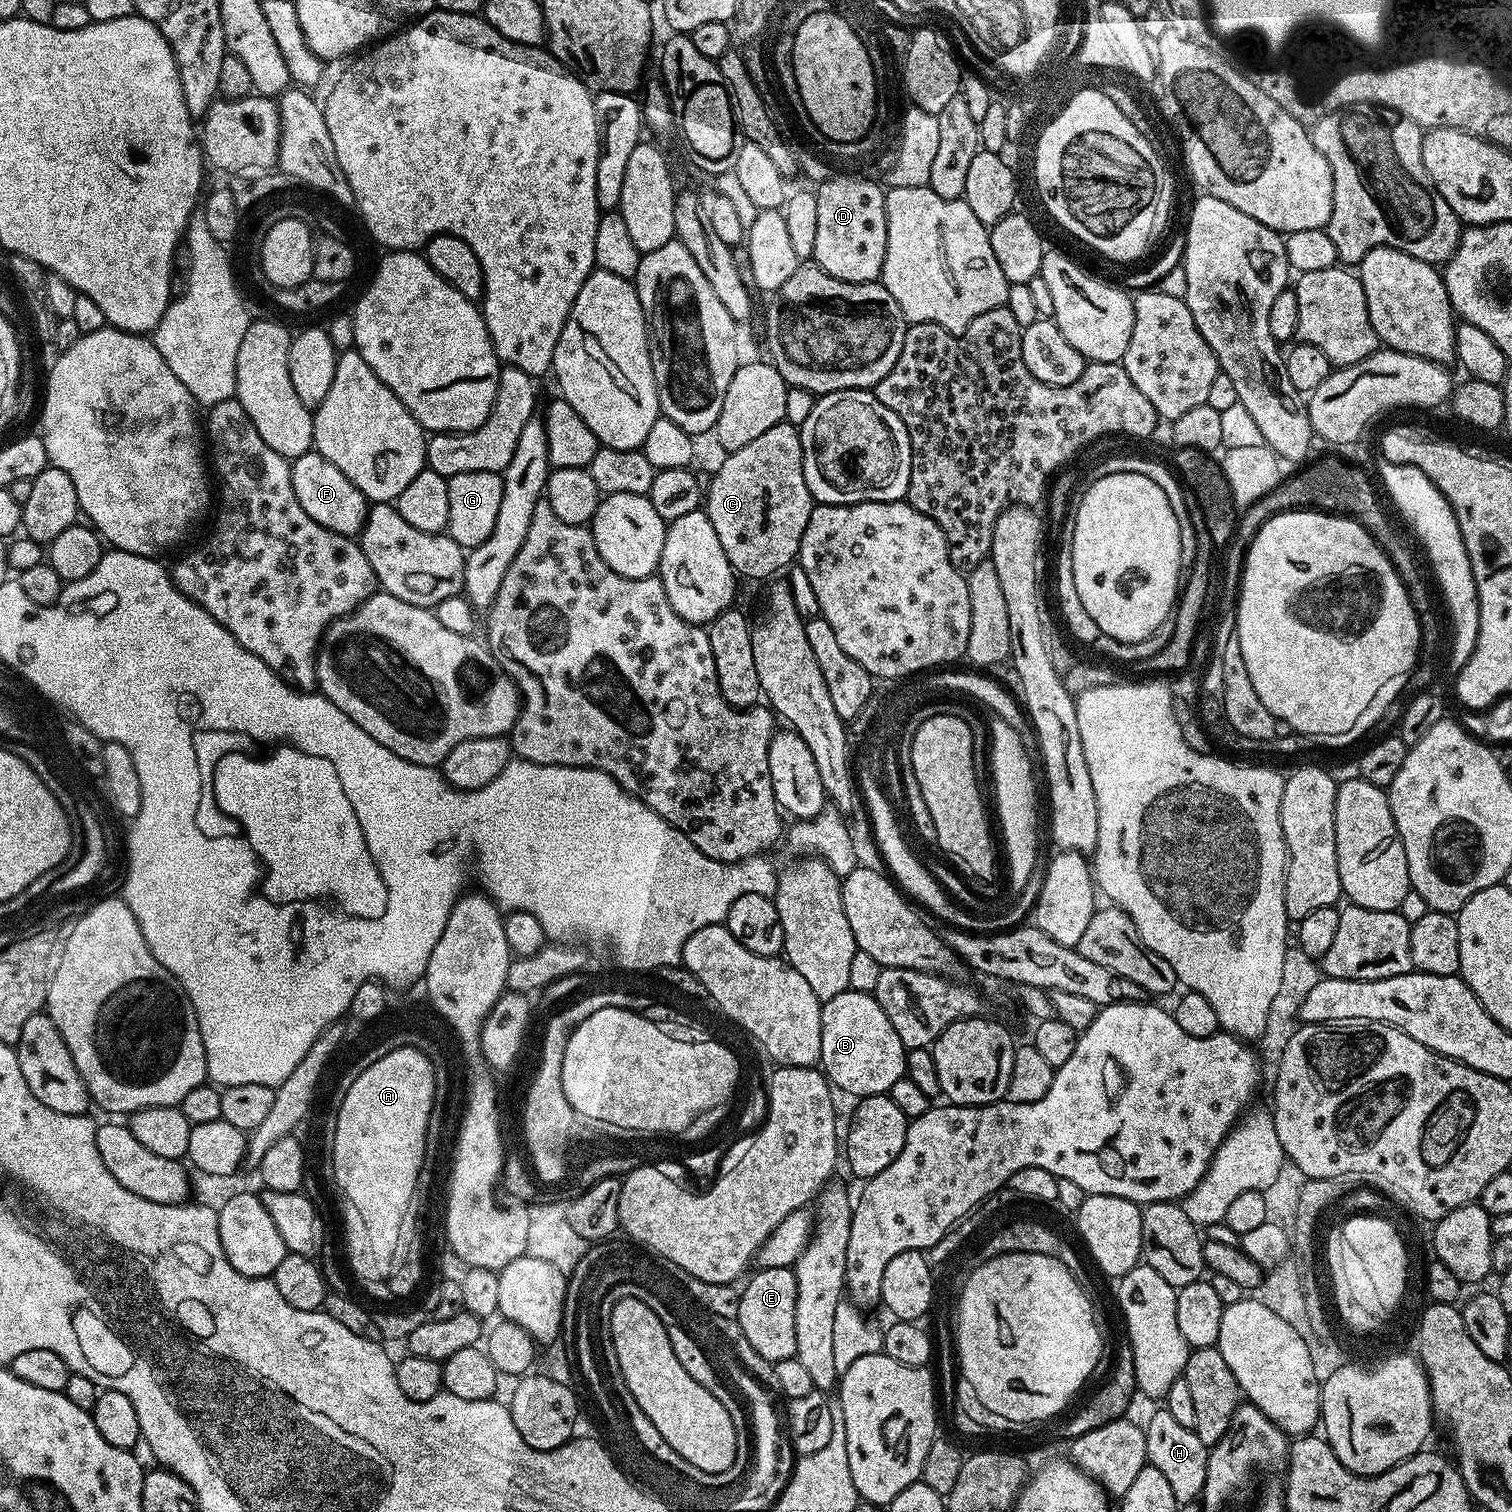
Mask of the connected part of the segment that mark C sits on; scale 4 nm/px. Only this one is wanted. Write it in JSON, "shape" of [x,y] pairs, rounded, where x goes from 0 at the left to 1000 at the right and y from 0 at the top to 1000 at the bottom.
{"shape":[[[521,279],[509,282],[496,295],[491,295],[491,298],[478,303],[476,310],[467,320],[470,348],[475,353],[475,358],[478,358],[485,378],[507,384],[511,382],[507,381],[517,378],[528,368],[530,353],[533,353],[533,345],[536,345],[538,335],[532,315],[528,282]]]}

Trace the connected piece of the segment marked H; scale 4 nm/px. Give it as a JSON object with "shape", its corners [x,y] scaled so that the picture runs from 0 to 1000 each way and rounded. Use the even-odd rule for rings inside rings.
{"shape":[[[767,933],[756,942],[758,948],[759,968],[771,977],[778,995],[787,995],[794,991],[798,980],[800,956],[792,951],[790,944],[781,943],[772,933]]]}

